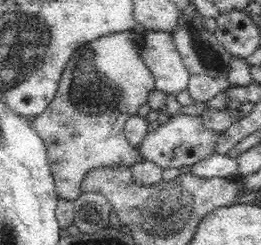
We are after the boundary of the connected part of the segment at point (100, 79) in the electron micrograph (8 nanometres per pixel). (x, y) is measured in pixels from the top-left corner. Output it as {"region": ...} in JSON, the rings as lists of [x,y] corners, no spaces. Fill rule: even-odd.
{"region":[[[137,28],[102,36],[97,38],[97,41],[79,47],[62,71],[62,78],[58,82],[53,100],[41,114],[37,114],[31,120],[33,131],[44,141],[47,162],[59,199],[74,201],[82,193],[81,178],[92,168],[119,166],[119,164],[130,167],[144,159],[127,141],[124,132],[128,118],[137,115],[139,108],[148,101],[149,93],[156,89],[153,74],[136,51],[143,42],[145,34],[141,28]]]}

